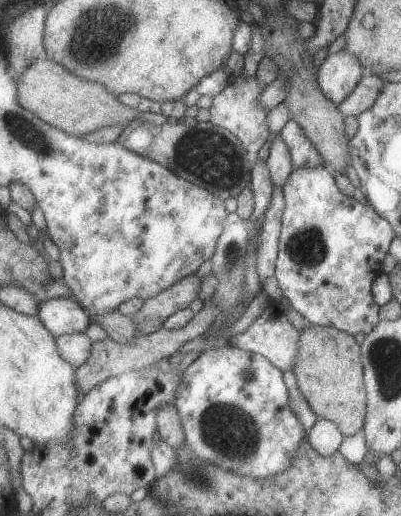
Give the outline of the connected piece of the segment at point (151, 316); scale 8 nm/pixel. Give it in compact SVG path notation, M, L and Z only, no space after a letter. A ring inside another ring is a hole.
M193 273L188 278L172 285L168 290L149 298L142 310L133 316L140 327L140 335L149 335L159 331L168 317L187 309L189 303L197 299L201 278Z

